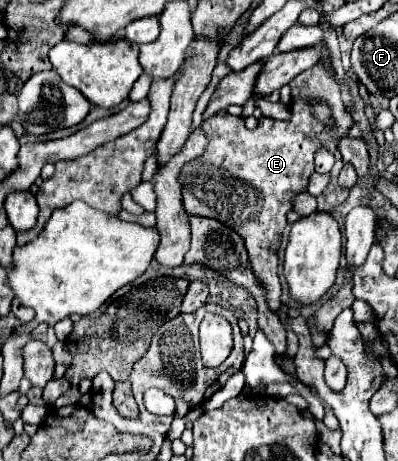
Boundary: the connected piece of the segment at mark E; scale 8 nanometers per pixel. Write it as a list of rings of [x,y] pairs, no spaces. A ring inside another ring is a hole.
[[[321,62],[301,72],[289,86],[291,120],[283,122],[261,116],[259,126],[249,130],[241,116],[215,114],[203,122],[205,134],[209,136],[209,148],[181,172],[185,210],[191,216],[207,216],[229,224],[229,228],[243,236],[253,272],[265,284],[269,306],[275,312],[279,312],[281,306],[277,248],[287,226],[285,214],[291,210],[291,198],[307,190],[309,176],[315,172],[313,154],[317,144],[329,144],[329,148],[335,150],[337,142],[353,126],[351,114],[345,112],[347,108],[341,100],[337,78]],[[315,98],[323,98],[331,108],[329,122],[321,122],[311,114],[311,102]]]

